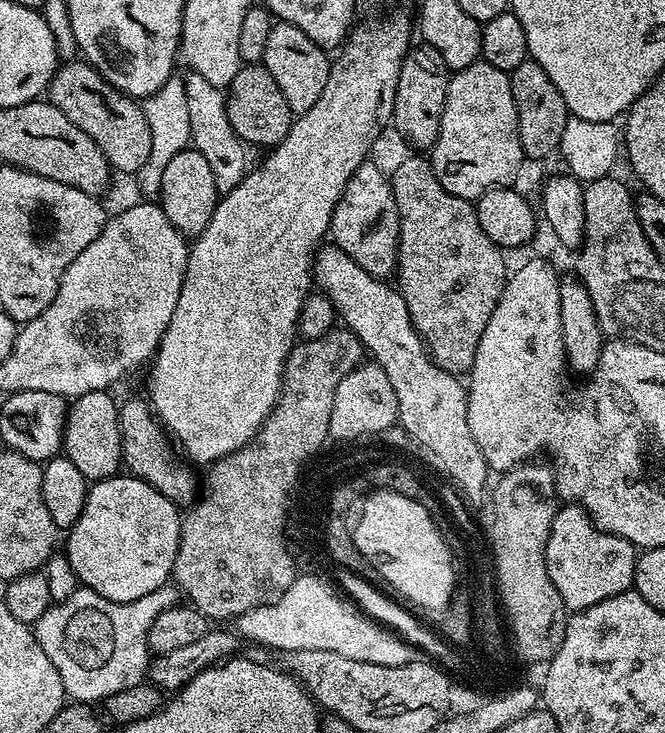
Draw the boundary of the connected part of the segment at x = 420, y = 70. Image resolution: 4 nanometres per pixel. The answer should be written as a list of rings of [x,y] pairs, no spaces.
[[[420,42],[409,47],[408,55],[402,62],[398,90],[394,94],[392,124],[413,149],[431,149],[432,143],[438,138],[449,79],[450,69],[446,66],[446,62],[442,62],[442,54],[438,54],[434,46]]]

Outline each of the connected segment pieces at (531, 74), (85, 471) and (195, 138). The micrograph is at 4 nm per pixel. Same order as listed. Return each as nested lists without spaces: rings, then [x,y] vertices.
[[[531,58],[523,60],[510,75],[514,106],[518,110],[518,134],[525,157],[531,161],[556,156],[560,151],[563,131],[570,115],[566,102],[562,102],[562,94],[558,94],[558,86],[550,82],[546,70],[542,70],[542,66],[538,66],[538,62]]]
[[[111,391],[91,392],[75,397],[68,410],[68,421],[64,423],[63,455],[67,456],[89,482],[105,480],[117,475],[122,468],[122,446],[118,426],[118,400]]]
[[[189,71],[185,75],[186,106],[189,107],[189,121],[191,128],[191,145],[202,154],[214,173],[214,184],[217,195],[224,195],[234,190],[244,175],[247,175],[246,166],[247,147],[230,125],[227,111],[227,97],[220,89],[196,72]]]

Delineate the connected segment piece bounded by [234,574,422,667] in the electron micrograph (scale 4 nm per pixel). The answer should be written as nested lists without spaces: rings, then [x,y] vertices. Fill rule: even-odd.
[[[314,574],[297,575],[296,581],[270,606],[258,606],[254,610],[246,610],[246,614],[236,617],[234,628],[245,640],[253,640],[256,644],[265,644],[268,648],[277,648],[281,654],[302,650],[328,650],[347,658],[358,659],[360,662],[370,662],[377,666],[400,667],[406,666],[421,659],[422,653],[419,648],[412,647],[403,637],[396,635],[384,625],[375,622],[367,613],[363,612],[348,598],[344,598],[332,590],[327,592],[323,584],[318,582]]]

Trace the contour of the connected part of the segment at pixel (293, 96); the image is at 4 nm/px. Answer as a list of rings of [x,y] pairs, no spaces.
[[[283,22],[273,23],[270,34],[266,37],[262,63],[266,70],[270,70],[270,78],[278,82],[278,90],[282,90],[282,98],[286,98],[293,113],[299,114],[310,110],[310,106],[314,106],[314,102],[322,98],[330,67],[330,56],[319,44],[306,38],[306,34],[298,30],[298,26]]]

